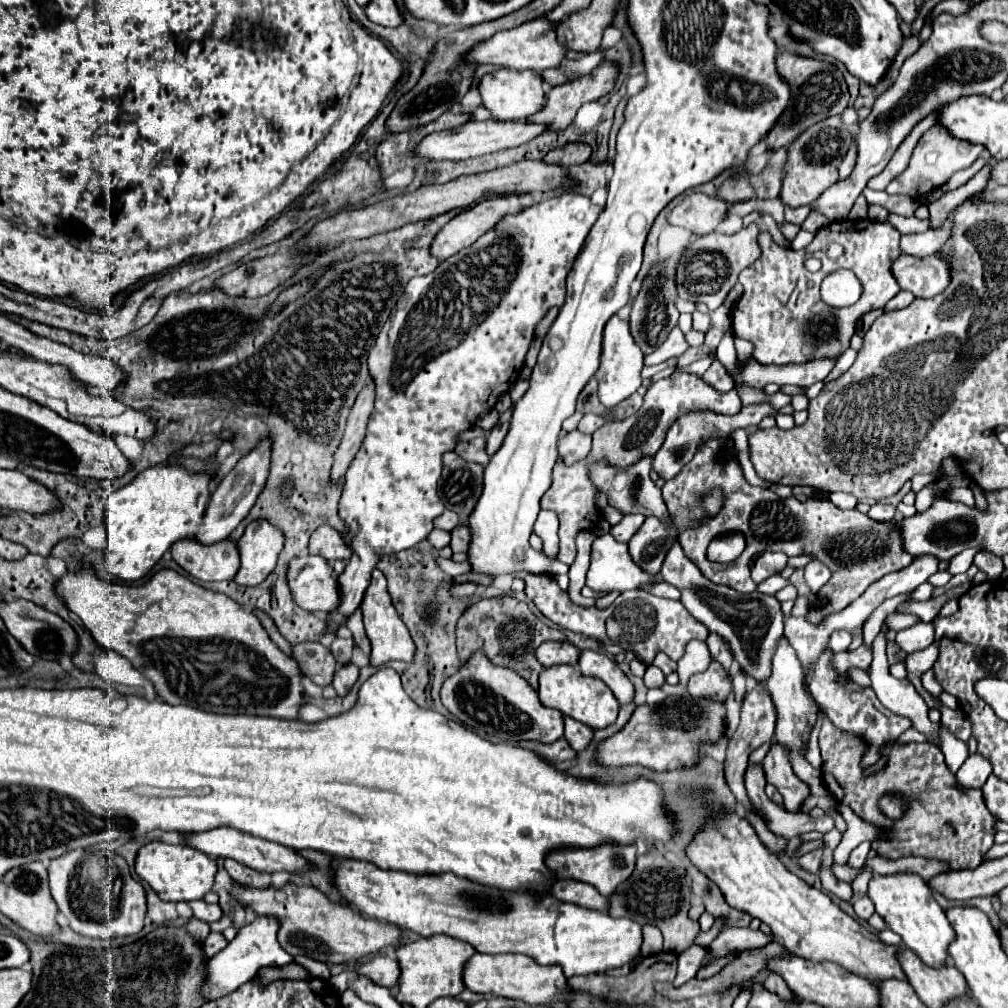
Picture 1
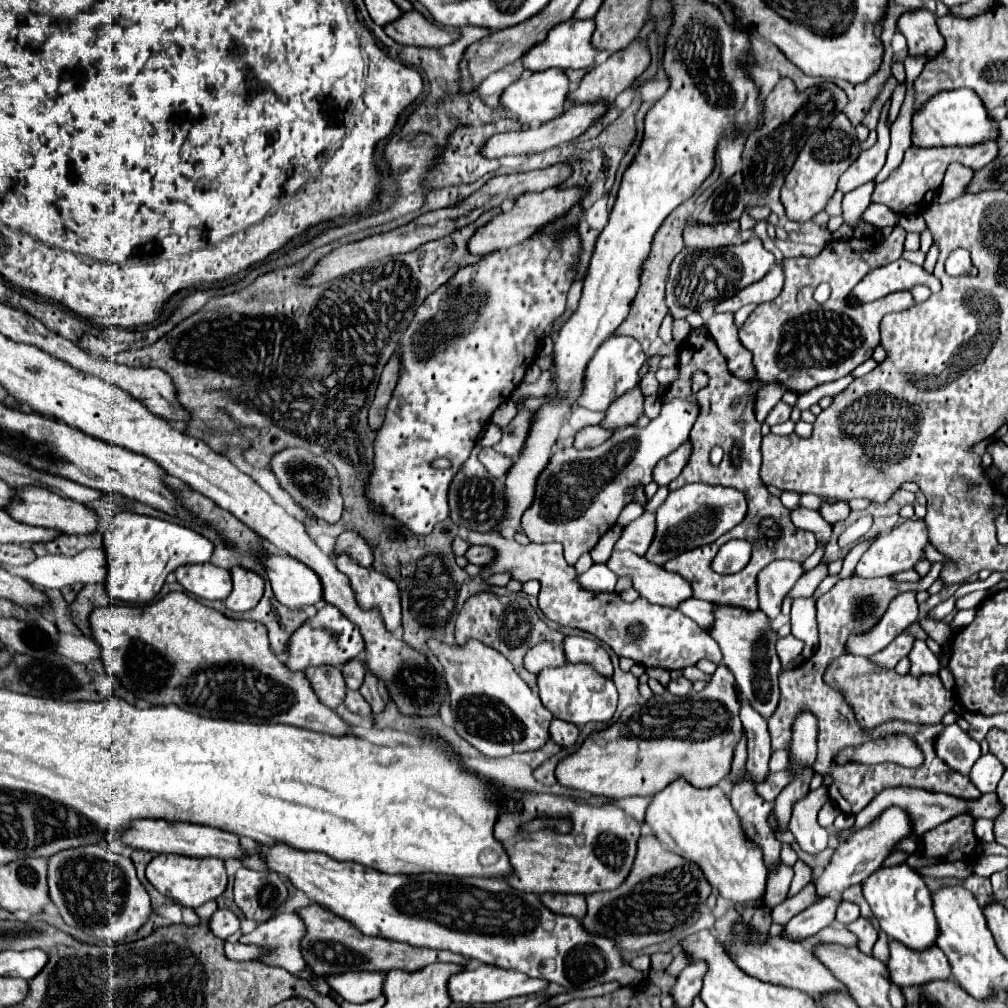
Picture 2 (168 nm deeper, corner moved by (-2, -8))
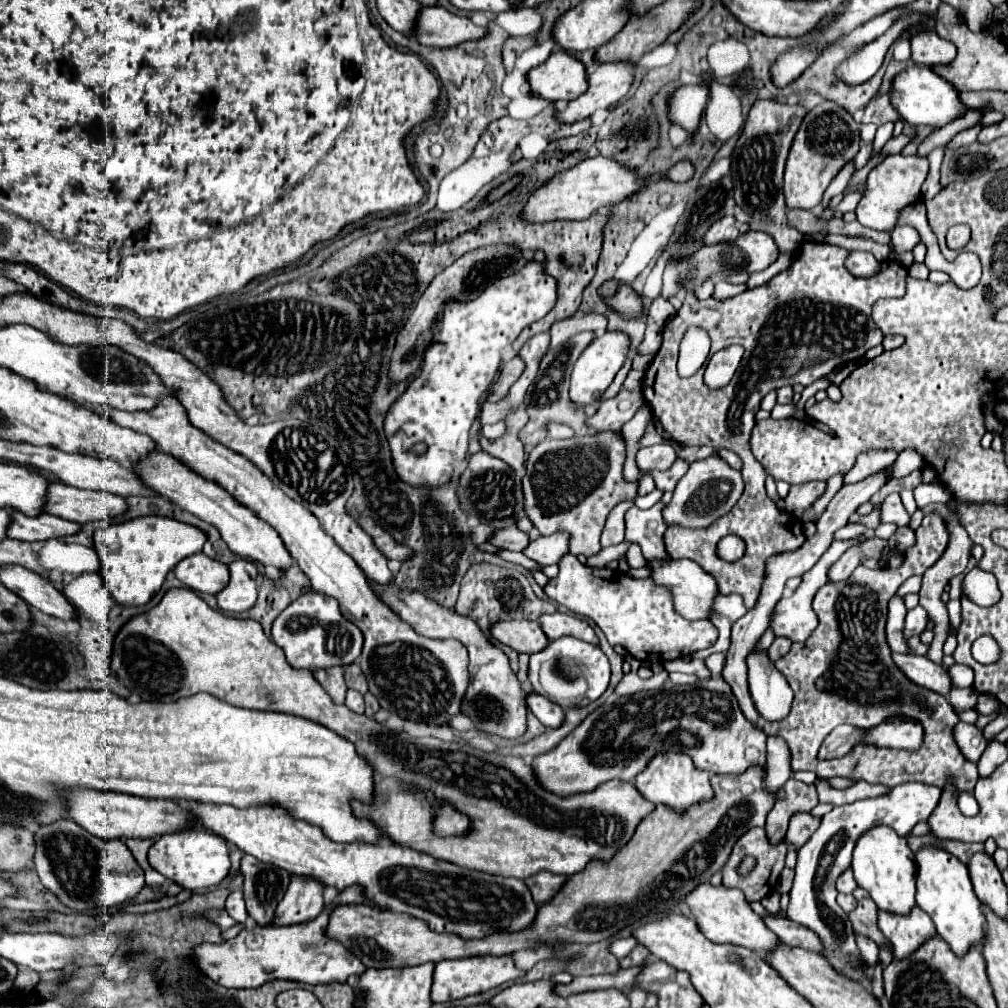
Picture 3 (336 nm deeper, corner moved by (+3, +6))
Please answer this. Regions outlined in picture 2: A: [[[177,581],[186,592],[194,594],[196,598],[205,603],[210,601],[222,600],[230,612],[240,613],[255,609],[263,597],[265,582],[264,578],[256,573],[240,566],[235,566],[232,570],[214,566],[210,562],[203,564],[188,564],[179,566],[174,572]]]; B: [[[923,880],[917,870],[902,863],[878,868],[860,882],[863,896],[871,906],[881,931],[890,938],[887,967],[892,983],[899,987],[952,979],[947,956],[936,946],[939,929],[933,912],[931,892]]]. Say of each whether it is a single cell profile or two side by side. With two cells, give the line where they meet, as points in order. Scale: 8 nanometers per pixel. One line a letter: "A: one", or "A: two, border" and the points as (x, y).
A: two, border (230, 570), (231, 591), (225, 600)
B: two, border (890, 940), (897, 940), (905, 946), (914, 949), (922, 949), (932, 944), (935, 945)

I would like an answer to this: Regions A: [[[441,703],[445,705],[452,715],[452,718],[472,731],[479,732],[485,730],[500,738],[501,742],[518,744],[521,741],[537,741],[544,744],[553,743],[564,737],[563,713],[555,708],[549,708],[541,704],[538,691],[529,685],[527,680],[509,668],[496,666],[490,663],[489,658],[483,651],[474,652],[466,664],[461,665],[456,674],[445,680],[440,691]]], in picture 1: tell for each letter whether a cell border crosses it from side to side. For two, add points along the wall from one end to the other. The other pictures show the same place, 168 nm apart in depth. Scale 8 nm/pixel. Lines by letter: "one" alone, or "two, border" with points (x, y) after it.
A: one

